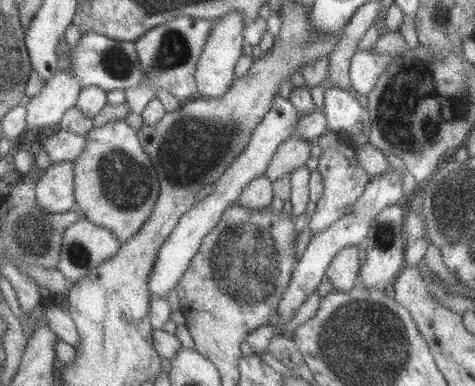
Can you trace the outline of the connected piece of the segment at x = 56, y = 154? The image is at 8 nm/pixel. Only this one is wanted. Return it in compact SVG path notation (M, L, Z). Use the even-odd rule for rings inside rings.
M60 130L59 133L51 135L45 145L52 166L55 166L63 161L77 161L87 147L87 136Z

